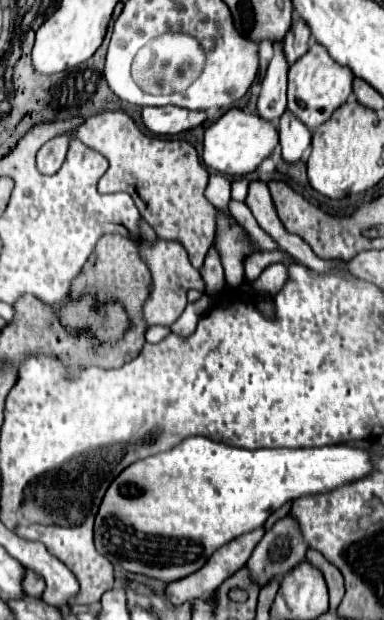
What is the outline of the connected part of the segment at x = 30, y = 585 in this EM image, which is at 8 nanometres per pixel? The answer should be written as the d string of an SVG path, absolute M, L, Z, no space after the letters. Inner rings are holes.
M27 571L25 577L27 577L25 579L25 593L29 597L41 599L43 597L43 591L45 591L45 581L39 575L33 575L33 571Z

